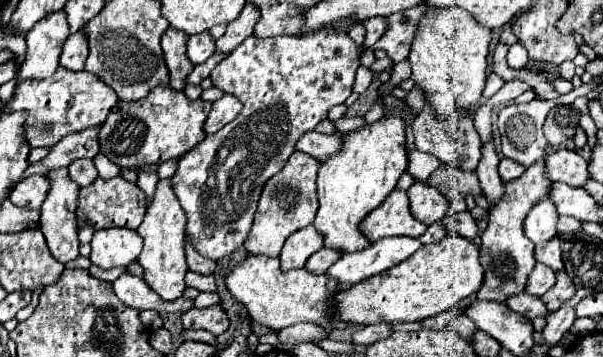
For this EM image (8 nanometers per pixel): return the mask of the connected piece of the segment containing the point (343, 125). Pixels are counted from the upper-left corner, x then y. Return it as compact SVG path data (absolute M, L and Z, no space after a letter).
M342 117L336 122L334 122L334 124L337 132L346 134L363 127L365 124L365 120L364 118L361 117L354 118Z

